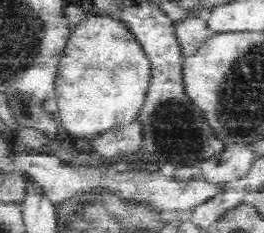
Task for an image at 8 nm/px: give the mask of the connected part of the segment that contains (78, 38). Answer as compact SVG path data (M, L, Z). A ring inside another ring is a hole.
M87 17L75 26L58 65L55 93L60 126L69 135L93 139L115 125L131 123L143 107L149 82L149 60L120 21Z

